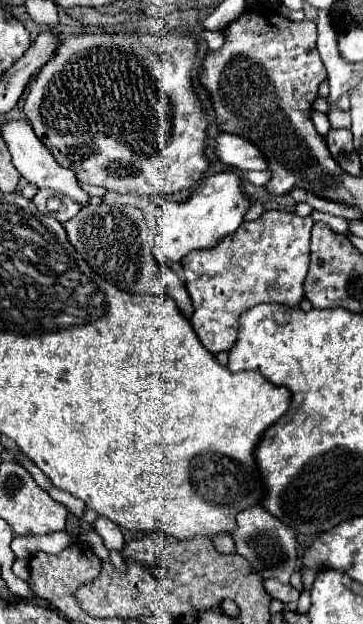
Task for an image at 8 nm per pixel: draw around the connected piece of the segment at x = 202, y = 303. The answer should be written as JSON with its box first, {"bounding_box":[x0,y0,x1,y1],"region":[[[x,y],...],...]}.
{"bounding_box":[182,211,314,353],"region":[[[264,211],[256,221],[244,221],[230,237],[224,237],[214,249],[200,249],[188,253],[182,261],[186,287],[194,303],[194,315],[190,317],[196,335],[210,353],[228,351],[238,335],[238,317],[258,303],[282,303],[298,307],[304,299],[304,279],[310,263],[310,231],[314,221],[310,217],[298,217],[286,211]]]}

